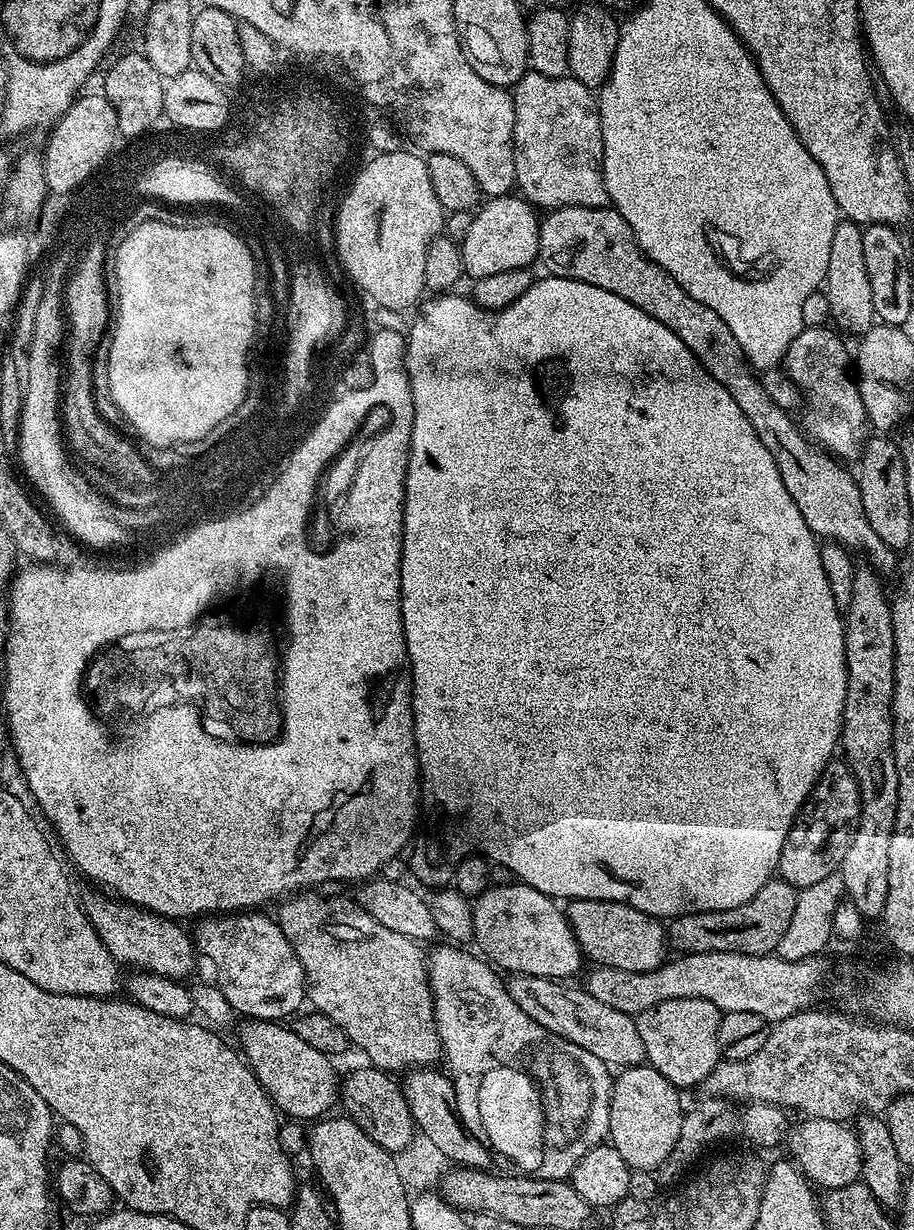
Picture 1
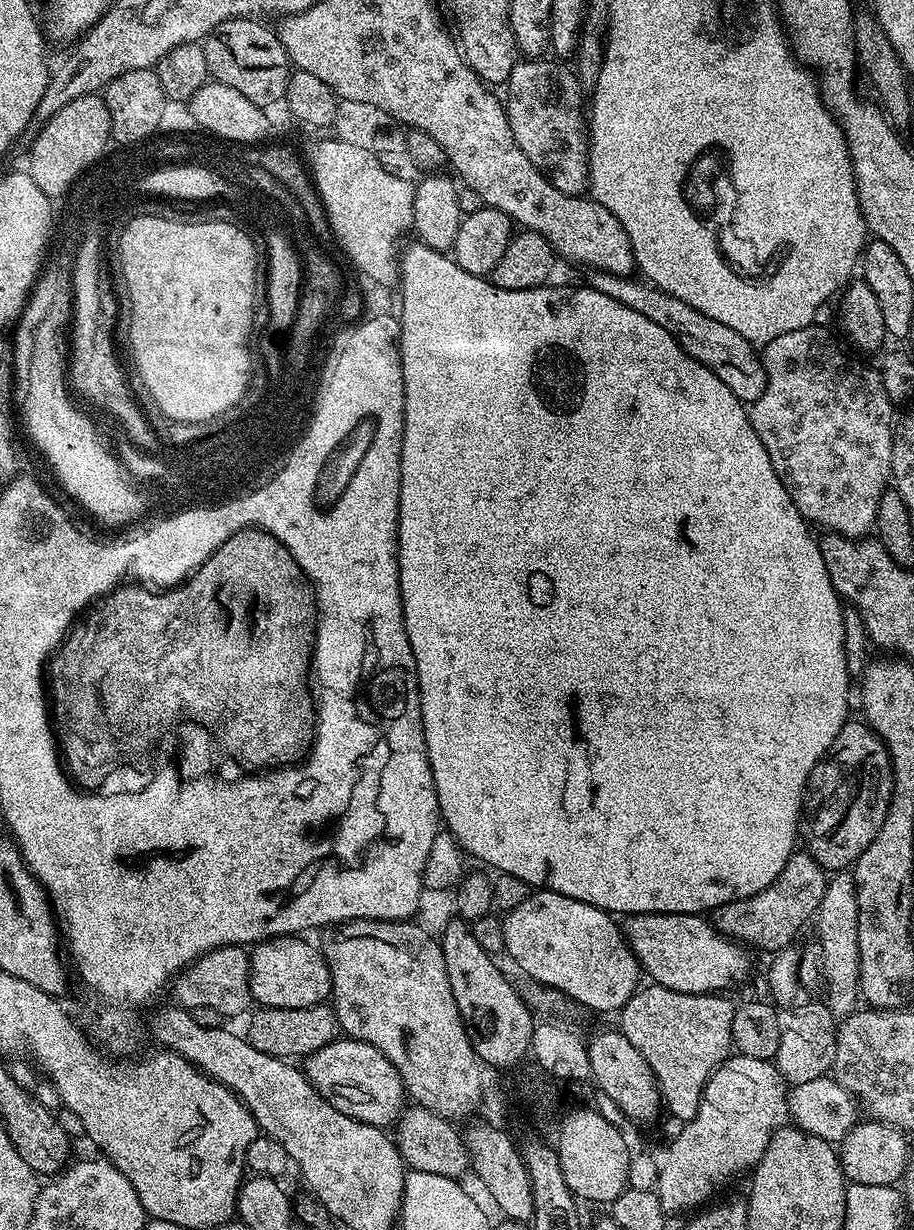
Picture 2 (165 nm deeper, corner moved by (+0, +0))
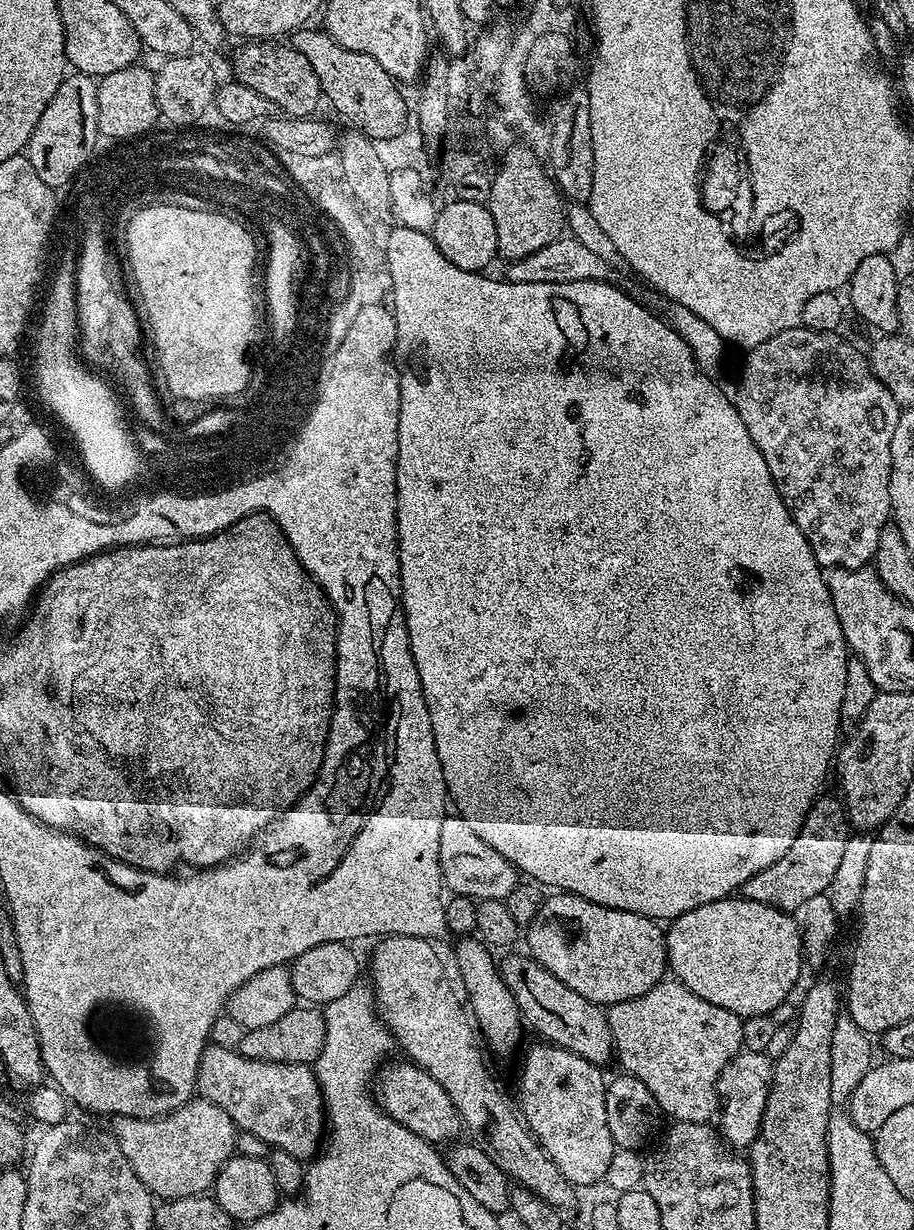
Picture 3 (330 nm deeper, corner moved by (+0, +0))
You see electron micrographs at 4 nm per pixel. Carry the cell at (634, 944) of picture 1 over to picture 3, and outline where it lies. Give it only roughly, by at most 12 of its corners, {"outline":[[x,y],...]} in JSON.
{"outline":[[706,902],[666,928],[668,968],[735,1016],[767,1016],[802,967],[781,908]]}

